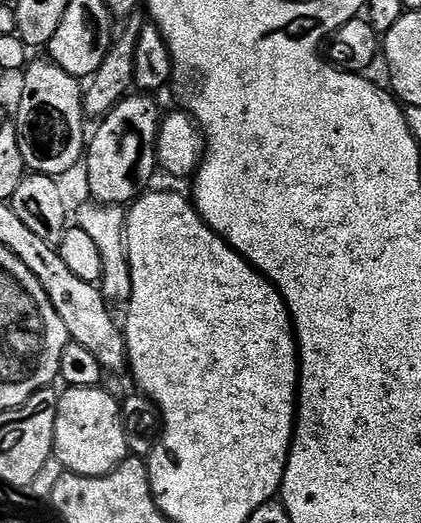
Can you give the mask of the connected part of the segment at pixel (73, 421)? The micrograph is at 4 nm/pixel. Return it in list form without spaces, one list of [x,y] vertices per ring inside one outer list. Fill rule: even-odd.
[[[71,386],[59,393],[53,457],[58,458],[66,472],[80,476],[104,476],[115,470],[127,456],[128,447],[119,399],[112,397],[105,388],[98,386]]]

